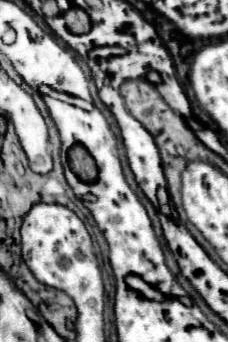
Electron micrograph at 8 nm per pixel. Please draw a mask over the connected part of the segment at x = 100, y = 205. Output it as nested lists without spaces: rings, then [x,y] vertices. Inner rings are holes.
[[[92,109],[92,111],[86,111],[86,115],[78,115],[78,117],[54,117],[54,123],[56,123],[56,127],[60,131],[60,139],[62,139],[62,163],[64,163],[64,173],[66,173],[68,185],[74,189],[76,197],[80,197],[82,203],[90,209],[96,225],[100,227],[100,231],[104,233],[104,237],[110,245],[110,263],[112,263],[112,271],[116,277],[116,295],[136,295],[126,289],[124,275],[138,275],[146,283],[150,283],[158,291],[162,291],[166,295],[166,303],[174,303],[174,301],[178,303],[180,297],[186,295],[186,291],[178,285],[176,277],[166,267],[162,247],[160,247],[158,239],[154,237],[154,229],[146,215],[146,209],[142,207],[136,193],[128,187],[128,183],[124,179],[122,165],[118,159],[118,149],[116,149],[116,137],[112,133],[108,121],[104,119],[104,115],[98,109]],[[72,145],[86,147],[88,153],[94,157],[94,161],[100,169],[98,181],[94,185],[82,183],[70,171],[66,153]]]

